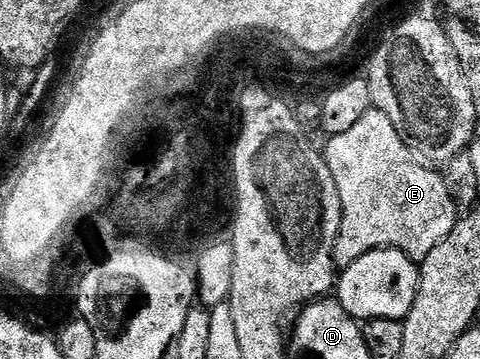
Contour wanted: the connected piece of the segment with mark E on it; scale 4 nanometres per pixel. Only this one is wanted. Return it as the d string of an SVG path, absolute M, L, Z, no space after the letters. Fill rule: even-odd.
M371 109L367 113L363 113L363 118L352 129L347 129L347 133L328 136L327 142L329 144L323 147L323 154L331 169L331 177L335 177L335 189L339 189L339 201L341 202L341 233L335 241L333 250L333 261L338 268L350 267L352 263L359 261L359 257L372 251L402 251L408 259L420 261L427 257L427 253L431 253L431 249L435 249L435 245L439 245L439 241L443 241L443 237L447 237L447 233L451 233L451 229L455 229L459 218L459 208L447 191L444 174L414 155L413 150L403 141L403 137L399 137L395 125L391 125L391 117L387 117L387 113Z

